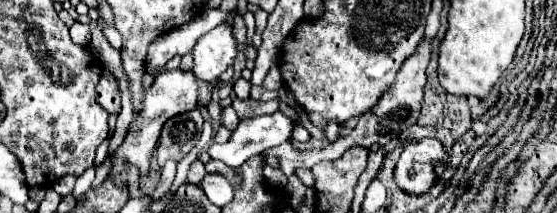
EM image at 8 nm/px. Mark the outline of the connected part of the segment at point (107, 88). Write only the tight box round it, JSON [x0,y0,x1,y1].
[96,74,120,112]

